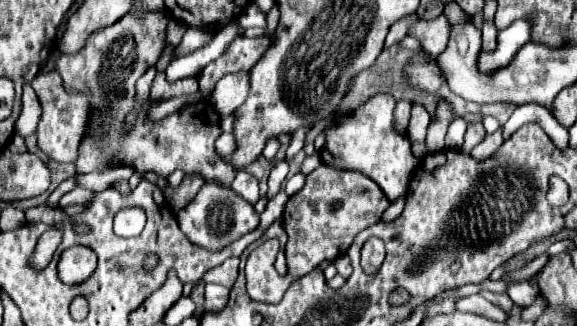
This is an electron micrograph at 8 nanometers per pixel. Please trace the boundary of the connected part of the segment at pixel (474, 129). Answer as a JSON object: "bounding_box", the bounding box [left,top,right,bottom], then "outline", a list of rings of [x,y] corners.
{"bounding_box":[462,123,486,155],"outline":[[[482,123],[468,125],[466,139],[464,139],[464,145],[462,145],[462,149],[464,149],[464,155],[470,155],[470,151],[472,151],[472,149],[474,149],[478,143],[482,143],[482,141],[484,141],[484,137],[486,137],[486,133],[484,133],[484,127],[482,127]]]}

